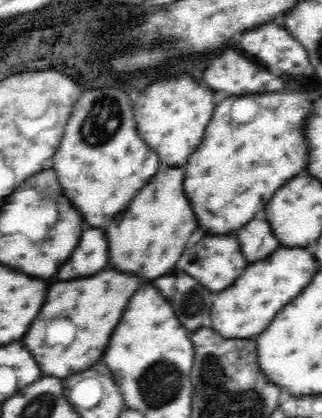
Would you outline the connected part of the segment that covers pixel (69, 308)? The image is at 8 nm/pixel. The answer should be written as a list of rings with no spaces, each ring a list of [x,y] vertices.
[[[102,271],[102,273],[98,273],[90,279],[76,279],[72,283],[66,281],[66,283],[50,285],[50,291],[46,293],[46,303],[42,305],[42,311],[38,313],[38,319],[48,319],[48,321],[62,319],[62,317],[70,319],[78,329],[80,341],[78,341],[78,345],[64,347],[60,353],[58,353],[56,347],[52,347],[50,351],[46,351],[46,357],[38,357],[38,345],[42,345],[38,335],[34,335],[36,339],[28,337],[28,341],[22,341],[24,347],[36,359],[40,371],[48,377],[64,379],[64,377],[82,373],[82,371],[90,369],[94,363],[98,363],[106,345],[108,345],[108,339],[110,339],[110,335],[112,335],[112,331],[118,323],[118,319],[122,317],[122,311],[126,309],[126,303],[130,299],[130,295],[140,285],[142,285],[140,279],[118,273],[118,271]]]

